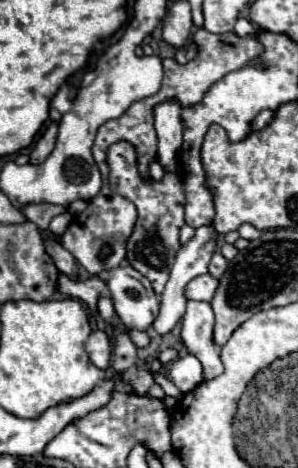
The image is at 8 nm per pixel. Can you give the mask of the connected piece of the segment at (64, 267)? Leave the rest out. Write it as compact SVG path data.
M45 238L45 246L47 246L47 254L53 258L55 266L59 268L59 272L65 274L65 276L69 276L71 280L77 280L79 278L79 274L77 274L77 262L71 256L71 252L67 252L59 242L47 240L47 238Z

